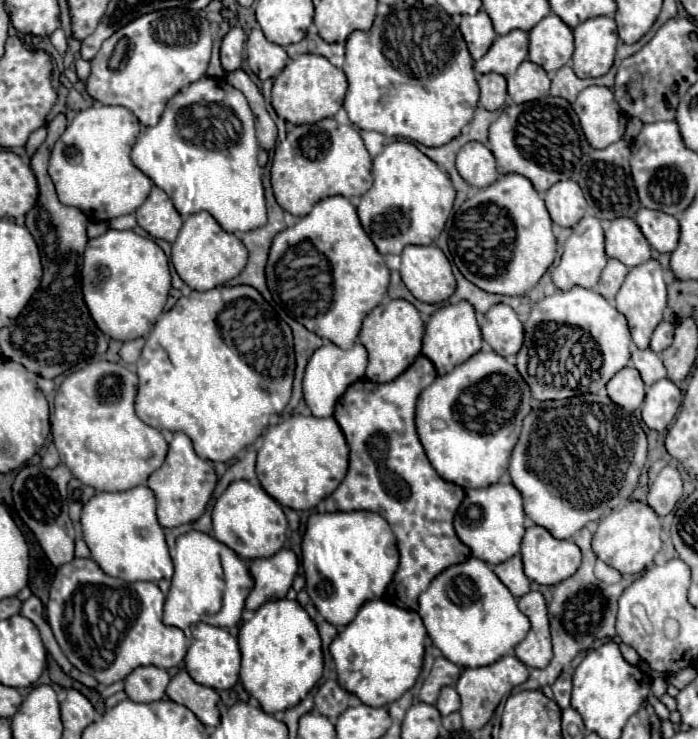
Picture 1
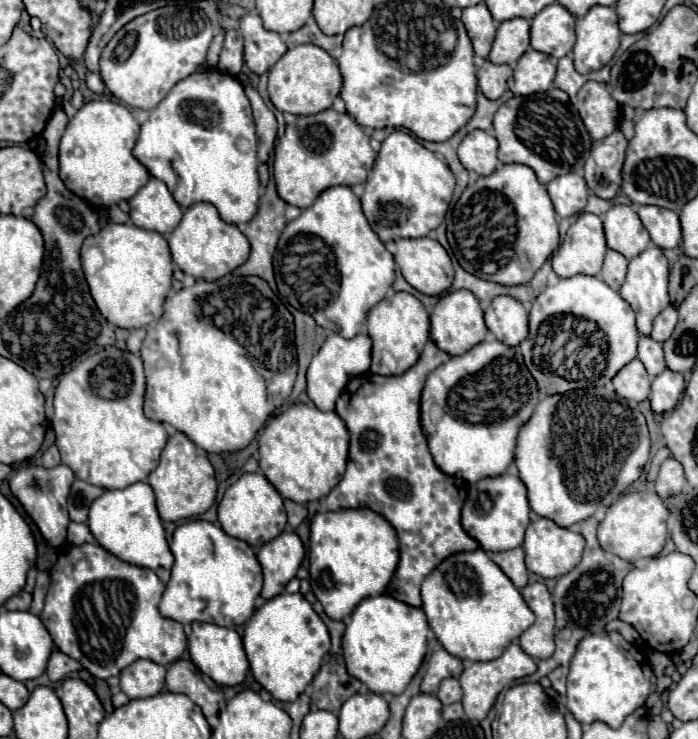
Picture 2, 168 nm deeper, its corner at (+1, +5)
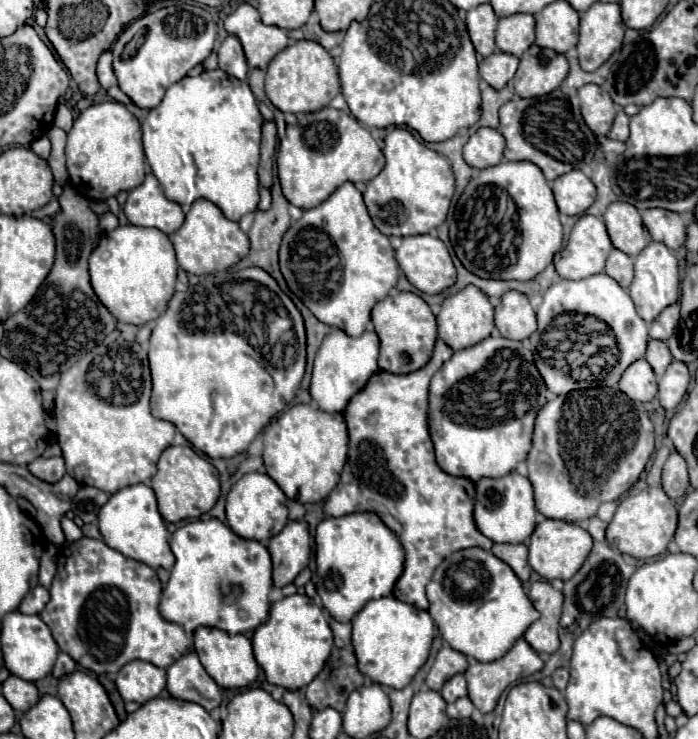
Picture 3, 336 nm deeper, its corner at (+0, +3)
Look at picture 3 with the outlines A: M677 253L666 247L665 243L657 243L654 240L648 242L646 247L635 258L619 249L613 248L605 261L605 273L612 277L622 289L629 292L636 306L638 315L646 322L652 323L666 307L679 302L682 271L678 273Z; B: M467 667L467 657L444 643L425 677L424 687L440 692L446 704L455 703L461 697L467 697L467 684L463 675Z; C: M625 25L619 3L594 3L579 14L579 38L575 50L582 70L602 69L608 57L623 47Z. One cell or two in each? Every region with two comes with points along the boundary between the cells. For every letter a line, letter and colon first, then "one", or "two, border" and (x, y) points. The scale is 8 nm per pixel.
A: two, border (633, 258), (632, 280), (626, 289)
B: two, border (462, 674), (454, 674), (441, 687), (440, 691)
C: one

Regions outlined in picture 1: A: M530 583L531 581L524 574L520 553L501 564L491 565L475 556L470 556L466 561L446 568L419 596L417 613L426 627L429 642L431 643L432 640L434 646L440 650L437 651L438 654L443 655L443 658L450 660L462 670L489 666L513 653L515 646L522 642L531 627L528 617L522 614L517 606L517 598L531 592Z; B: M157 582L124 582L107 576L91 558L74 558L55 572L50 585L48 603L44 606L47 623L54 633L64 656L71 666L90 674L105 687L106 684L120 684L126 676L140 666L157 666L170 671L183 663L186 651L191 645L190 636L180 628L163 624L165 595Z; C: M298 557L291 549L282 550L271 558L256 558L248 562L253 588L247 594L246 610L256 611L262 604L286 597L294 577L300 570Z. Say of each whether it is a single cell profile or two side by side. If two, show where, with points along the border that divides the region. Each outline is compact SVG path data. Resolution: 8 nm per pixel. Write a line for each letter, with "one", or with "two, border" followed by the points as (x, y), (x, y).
A: two, border (492, 565), (493, 573), (516, 599)
B: one
C: one

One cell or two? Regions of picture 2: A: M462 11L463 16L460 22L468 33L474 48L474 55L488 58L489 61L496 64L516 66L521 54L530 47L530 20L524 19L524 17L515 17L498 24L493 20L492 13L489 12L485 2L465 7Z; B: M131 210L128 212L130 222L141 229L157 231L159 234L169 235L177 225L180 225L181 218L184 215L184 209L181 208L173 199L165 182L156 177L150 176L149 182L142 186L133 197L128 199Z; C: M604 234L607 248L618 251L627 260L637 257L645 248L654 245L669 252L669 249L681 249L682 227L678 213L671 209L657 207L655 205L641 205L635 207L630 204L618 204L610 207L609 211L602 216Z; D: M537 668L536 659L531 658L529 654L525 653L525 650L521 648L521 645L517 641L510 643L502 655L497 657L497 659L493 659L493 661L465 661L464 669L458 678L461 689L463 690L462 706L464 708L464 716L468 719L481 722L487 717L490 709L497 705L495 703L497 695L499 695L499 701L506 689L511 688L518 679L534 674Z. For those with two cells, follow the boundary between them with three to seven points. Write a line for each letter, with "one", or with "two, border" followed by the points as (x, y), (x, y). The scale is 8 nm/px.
A: two, border (498, 24), (495, 38), (487, 55), (488, 57)
B: one
C: two, border (636, 207), (635, 212), (648, 233), (652, 244)
D: one

